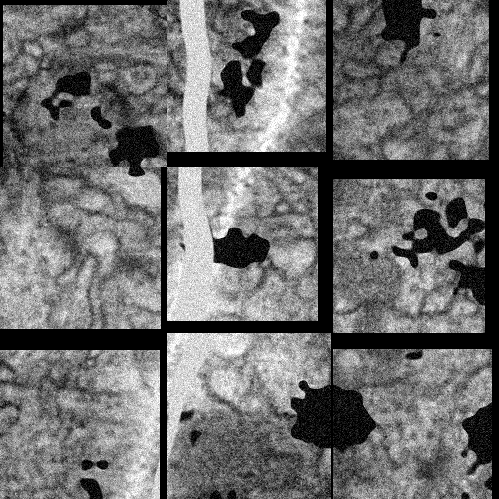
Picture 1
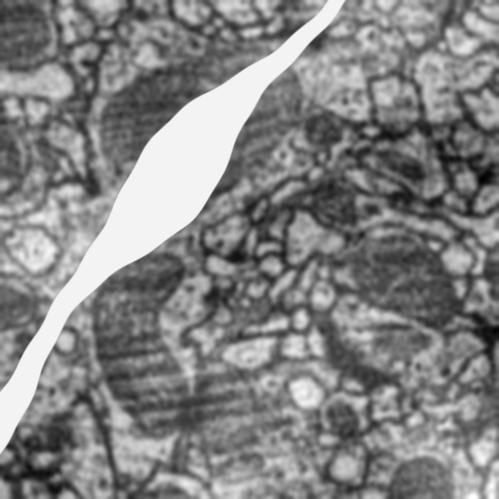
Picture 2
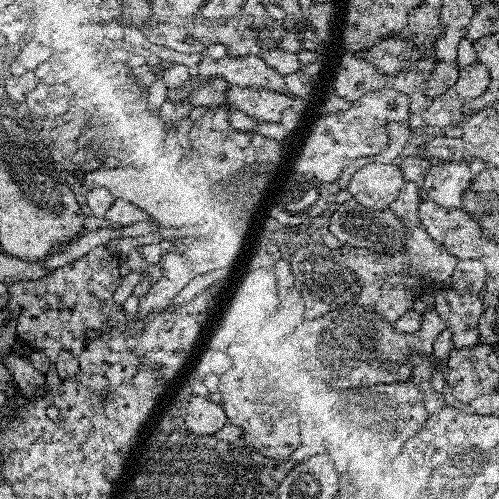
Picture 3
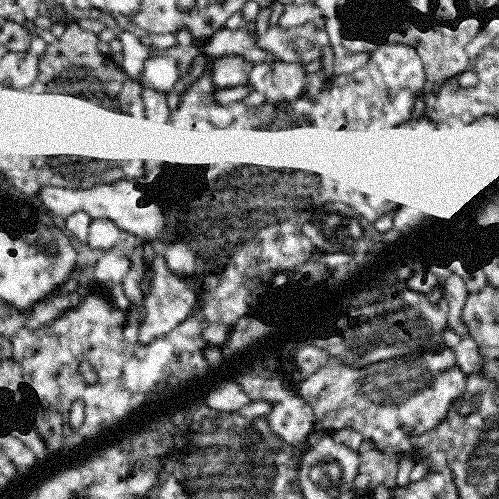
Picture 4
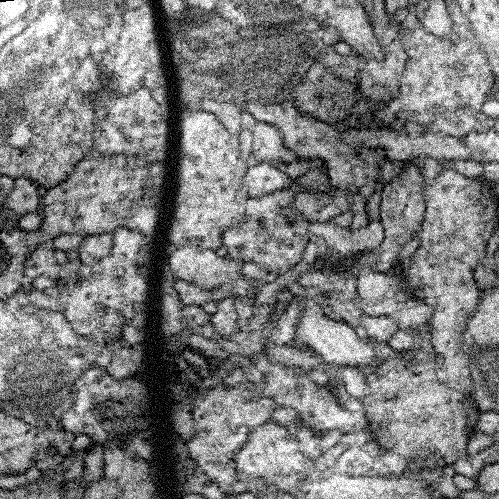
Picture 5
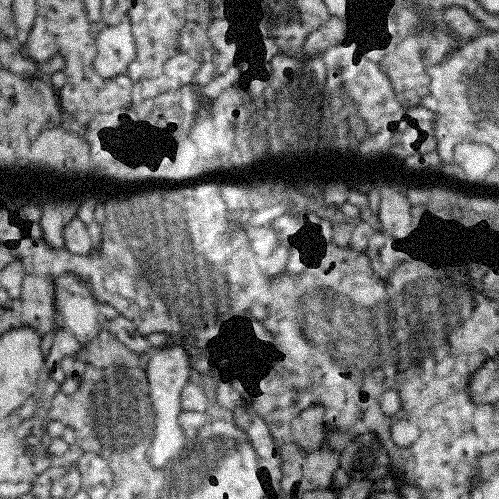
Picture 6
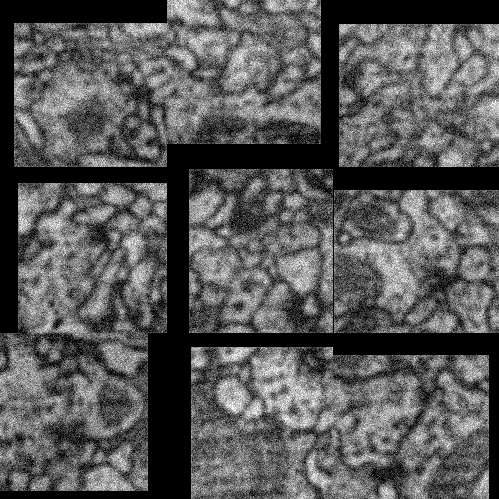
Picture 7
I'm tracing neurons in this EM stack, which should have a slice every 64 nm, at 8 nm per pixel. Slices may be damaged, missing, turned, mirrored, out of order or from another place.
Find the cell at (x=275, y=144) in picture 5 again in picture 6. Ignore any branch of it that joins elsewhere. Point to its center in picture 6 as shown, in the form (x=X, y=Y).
(x=396, y=209)

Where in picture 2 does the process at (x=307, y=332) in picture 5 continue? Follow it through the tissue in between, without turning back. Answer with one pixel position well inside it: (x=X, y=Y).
(x=53, y=82)

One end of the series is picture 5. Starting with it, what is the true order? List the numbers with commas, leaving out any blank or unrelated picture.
5, 1, 7, 3, 4, 6, 2

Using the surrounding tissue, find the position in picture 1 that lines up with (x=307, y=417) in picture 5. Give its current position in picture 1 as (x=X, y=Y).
(x=176, y=106)

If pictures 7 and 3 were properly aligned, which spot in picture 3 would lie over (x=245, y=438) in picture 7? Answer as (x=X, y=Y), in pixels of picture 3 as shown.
(x=211, y=459)

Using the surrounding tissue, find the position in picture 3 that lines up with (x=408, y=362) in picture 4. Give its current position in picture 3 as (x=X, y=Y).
(x=382, y=394)

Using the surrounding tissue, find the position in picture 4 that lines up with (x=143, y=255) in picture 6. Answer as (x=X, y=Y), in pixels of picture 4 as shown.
(x=237, y=177)

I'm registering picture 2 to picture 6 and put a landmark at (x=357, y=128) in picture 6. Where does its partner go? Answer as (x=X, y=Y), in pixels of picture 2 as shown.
(x=403, y=353)

